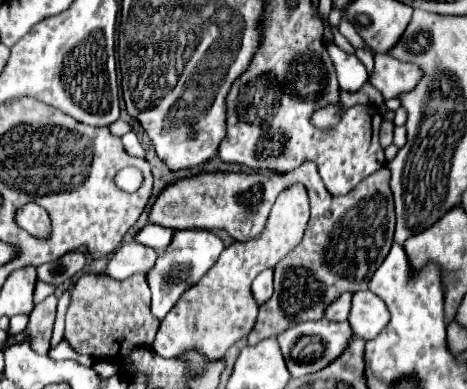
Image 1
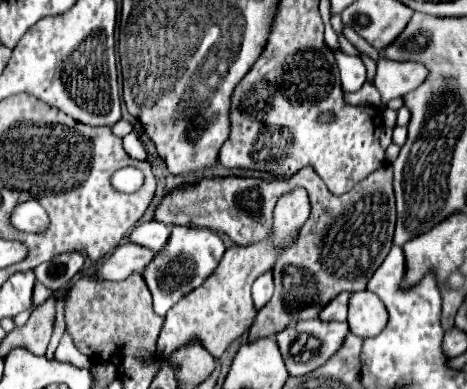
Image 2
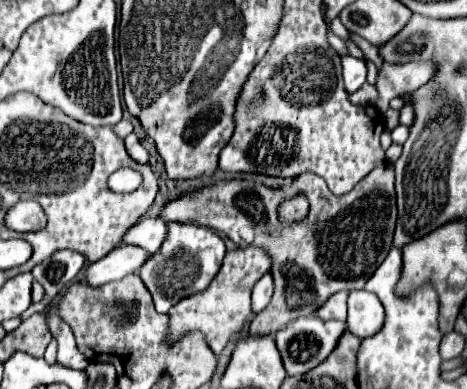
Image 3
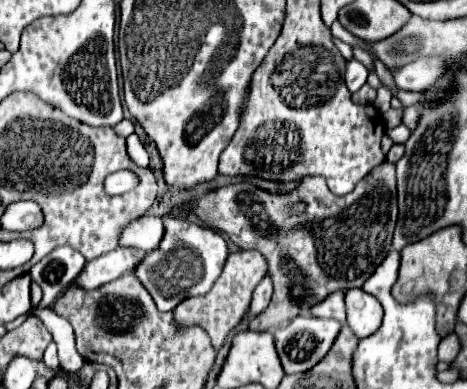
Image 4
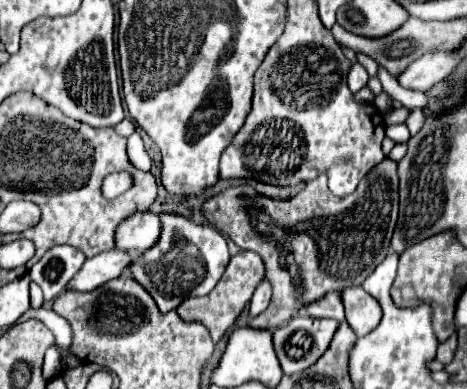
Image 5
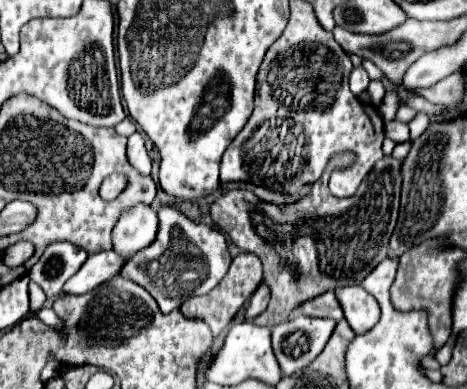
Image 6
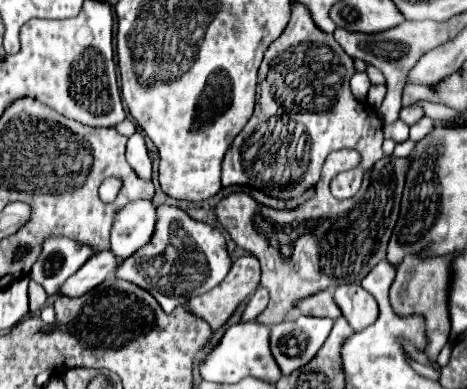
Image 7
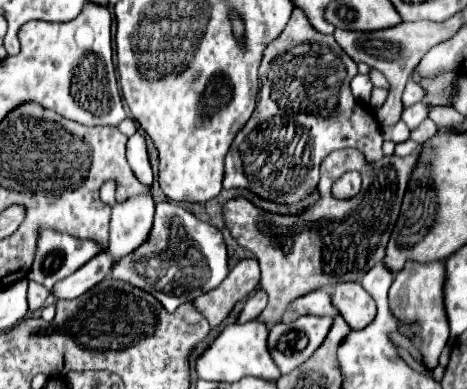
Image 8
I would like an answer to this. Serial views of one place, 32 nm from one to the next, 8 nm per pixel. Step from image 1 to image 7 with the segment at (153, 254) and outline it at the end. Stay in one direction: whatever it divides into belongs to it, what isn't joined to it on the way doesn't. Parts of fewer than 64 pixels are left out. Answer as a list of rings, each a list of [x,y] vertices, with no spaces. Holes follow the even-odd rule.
[[[96,252],[88,264],[84,264],[76,274],[72,274],[60,288],[58,296],[66,296],[66,298],[76,298],[82,296],[86,292],[90,292],[92,288],[96,288],[100,282],[104,282],[108,276],[112,276],[112,272],[118,266],[118,258],[112,252]]]

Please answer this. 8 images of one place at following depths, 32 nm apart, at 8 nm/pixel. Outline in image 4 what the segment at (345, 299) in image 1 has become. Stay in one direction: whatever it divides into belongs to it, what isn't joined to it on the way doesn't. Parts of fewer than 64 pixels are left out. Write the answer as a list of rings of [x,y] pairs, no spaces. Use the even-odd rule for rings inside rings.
[[[332,292],[332,296],[324,298],[320,304],[310,308],[310,314],[316,318],[334,318],[338,322],[346,322],[346,306],[344,292]]]

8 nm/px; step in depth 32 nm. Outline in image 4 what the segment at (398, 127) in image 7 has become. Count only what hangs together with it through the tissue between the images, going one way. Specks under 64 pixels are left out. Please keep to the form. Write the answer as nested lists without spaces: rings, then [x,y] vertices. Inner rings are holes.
[[[400,124],[400,126],[396,126],[396,128],[386,130],[386,134],[394,140],[394,144],[404,144],[404,142],[408,140],[408,136],[410,136],[410,130],[408,130],[404,124]]]

